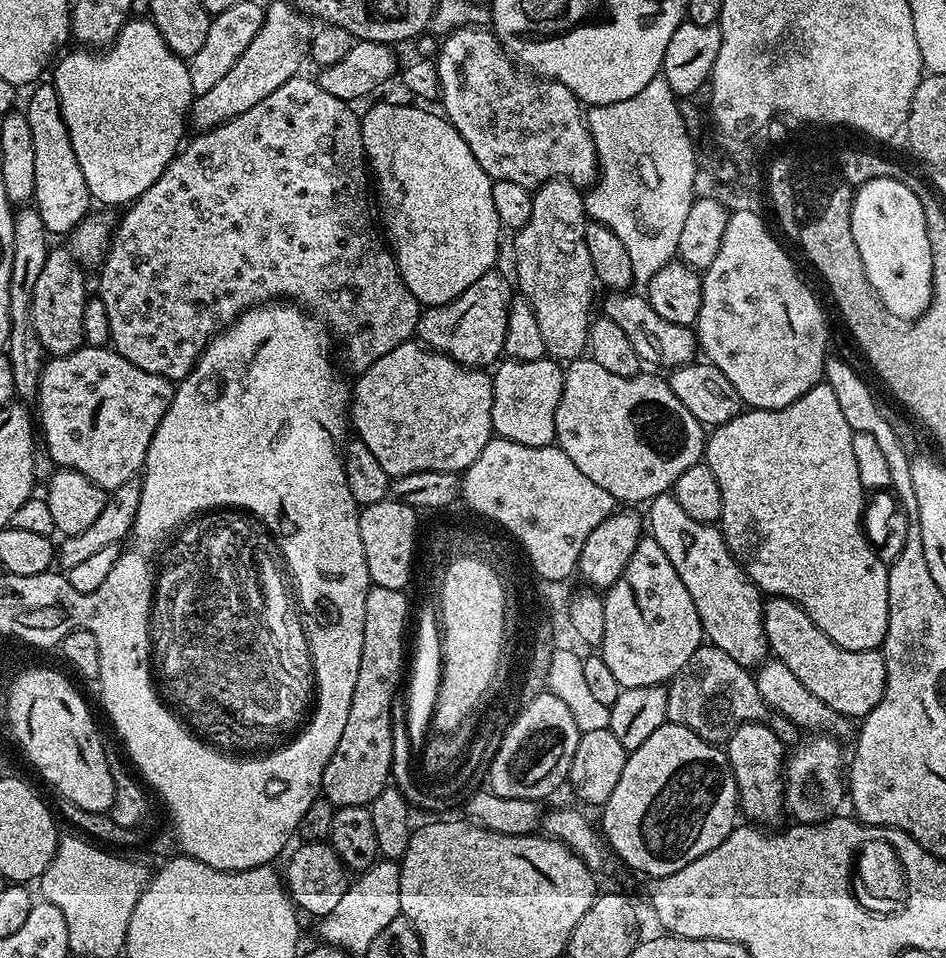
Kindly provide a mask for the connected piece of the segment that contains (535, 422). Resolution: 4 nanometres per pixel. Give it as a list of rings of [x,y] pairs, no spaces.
[[[504,358],[495,365],[491,377],[494,390],[493,433],[501,440],[518,442],[522,446],[549,447],[556,438],[556,411],[562,398],[564,368],[551,358]]]

